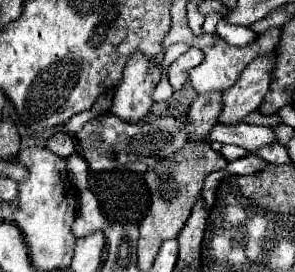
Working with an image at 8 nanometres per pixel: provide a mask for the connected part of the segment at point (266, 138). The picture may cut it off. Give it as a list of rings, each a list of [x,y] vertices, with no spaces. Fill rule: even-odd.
[[[239,123],[239,125],[215,125],[207,137],[207,141],[219,141],[219,143],[233,143],[239,145],[243,149],[247,149],[249,153],[259,151],[265,145],[271,145],[277,141],[277,135],[273,131],[273,127],[257,127],[257,125],[247,125],[247,123]]]

